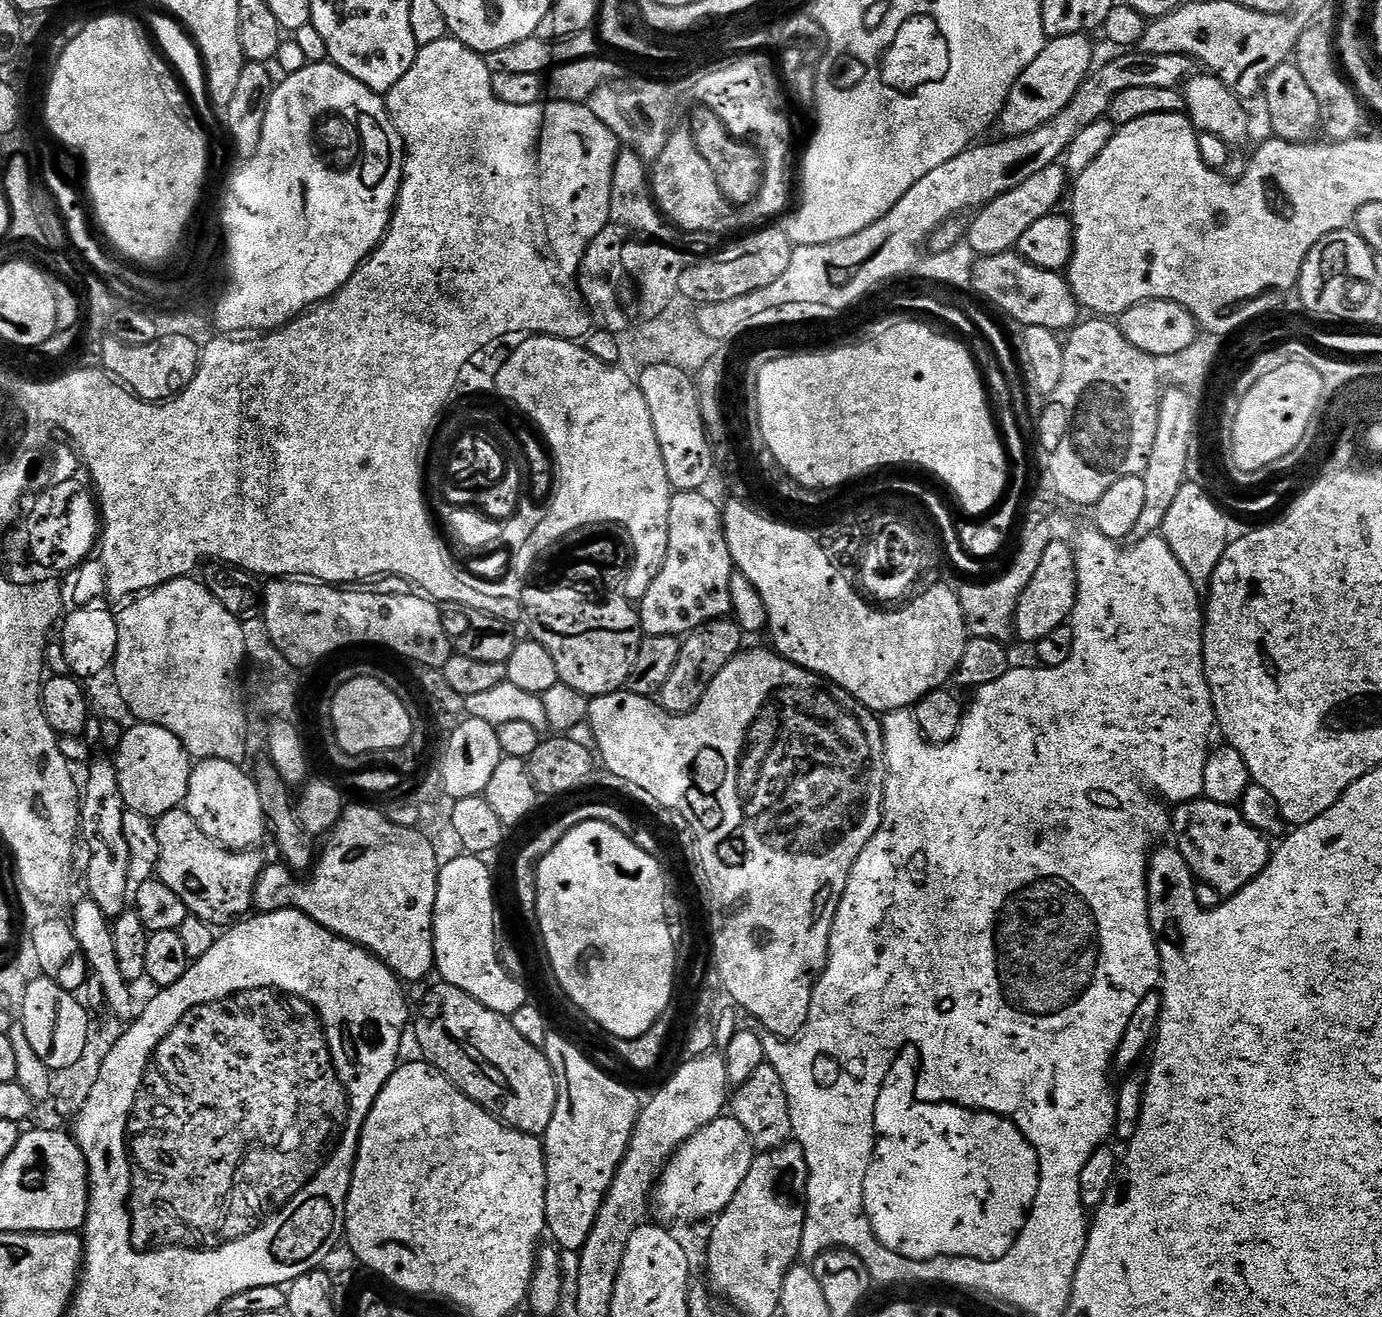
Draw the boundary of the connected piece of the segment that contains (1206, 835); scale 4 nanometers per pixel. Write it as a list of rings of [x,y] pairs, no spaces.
[[[1201,798],[1177,804],[1174,811],[1170,829],[1176,835],[1174,846],[1180,852],[1180,859],[1199,883],[1212,886],[1221,898],[1238,894],[1264,872],[1270,859],[1269,837],[1251,828],[1239,807]]]

